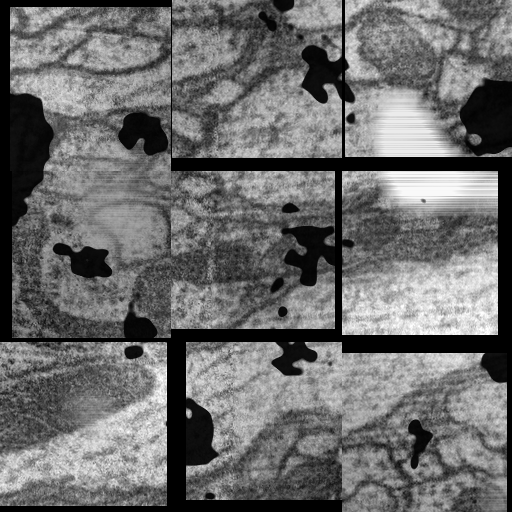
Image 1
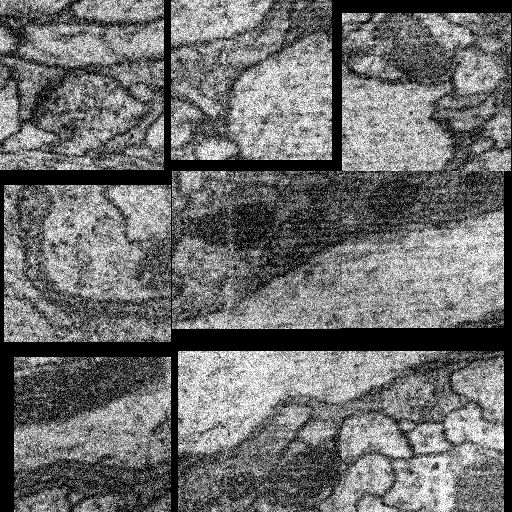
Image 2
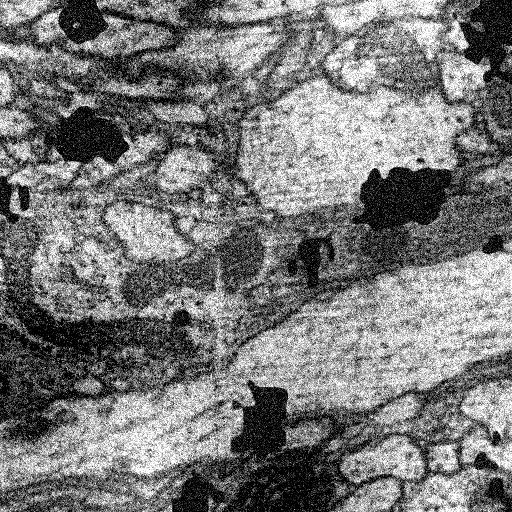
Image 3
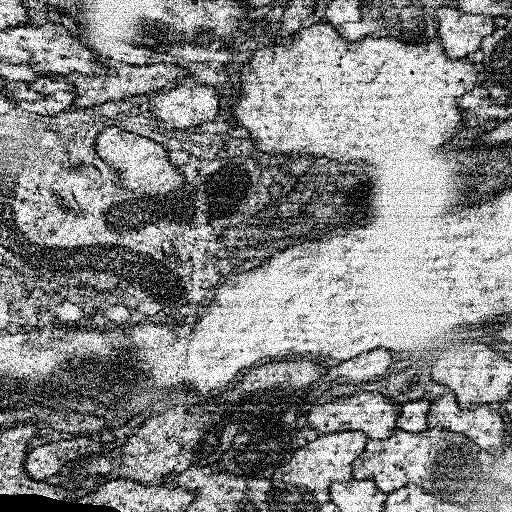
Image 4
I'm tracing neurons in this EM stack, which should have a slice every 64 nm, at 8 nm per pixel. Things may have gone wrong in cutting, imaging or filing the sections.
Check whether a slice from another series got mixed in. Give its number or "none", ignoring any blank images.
none

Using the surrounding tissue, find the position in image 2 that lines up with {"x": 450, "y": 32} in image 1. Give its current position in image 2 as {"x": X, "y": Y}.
{"x": 464, "y": 33}

